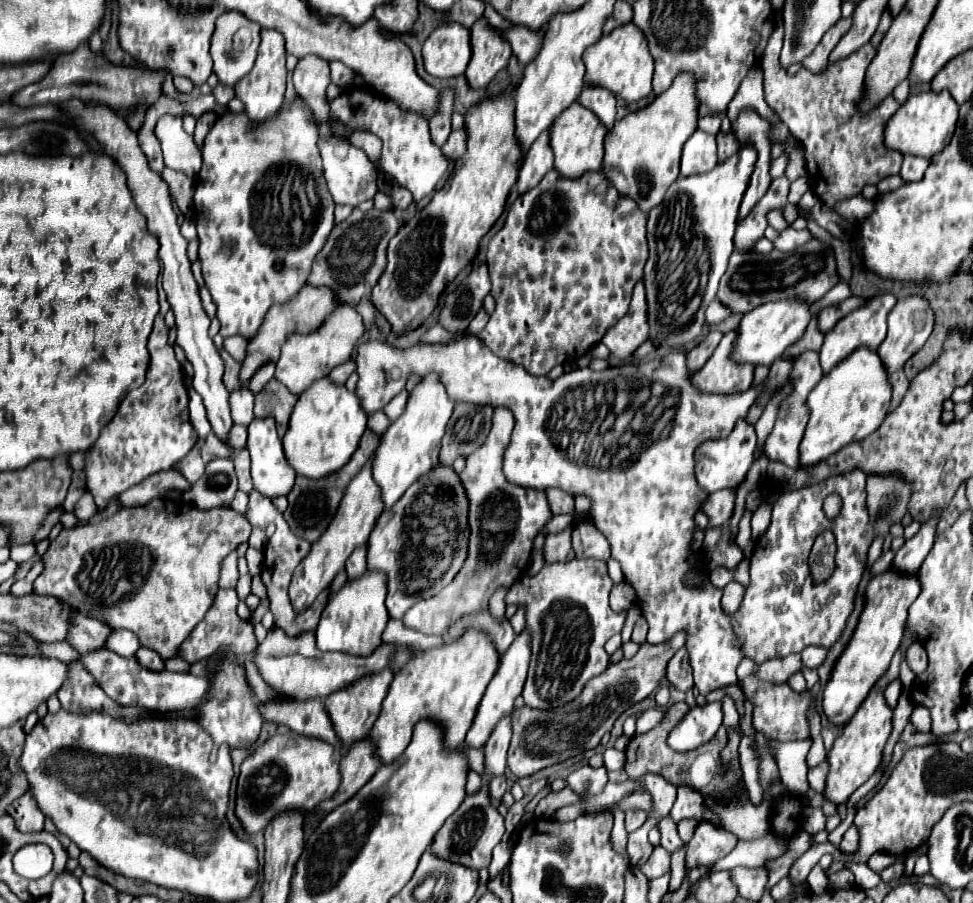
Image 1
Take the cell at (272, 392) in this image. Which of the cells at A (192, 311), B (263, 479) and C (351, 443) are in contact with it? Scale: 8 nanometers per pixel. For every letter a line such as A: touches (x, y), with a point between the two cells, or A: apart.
A: apart
B: touches (274, 423)
C: touches (289, 417)

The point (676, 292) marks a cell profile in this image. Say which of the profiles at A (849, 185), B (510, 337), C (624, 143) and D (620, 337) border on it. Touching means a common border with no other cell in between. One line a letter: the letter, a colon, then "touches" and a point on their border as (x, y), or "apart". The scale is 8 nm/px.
A: apart
B: touches (646, 246)
C: touches (664, 194)
D: touches (646, 309)

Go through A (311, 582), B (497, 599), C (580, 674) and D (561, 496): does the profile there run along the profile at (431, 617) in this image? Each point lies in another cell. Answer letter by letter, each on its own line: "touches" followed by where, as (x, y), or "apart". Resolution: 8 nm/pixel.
A: apart
B: touches (494, 591)
C: touches (517, 579)
D: touches (548, 502)

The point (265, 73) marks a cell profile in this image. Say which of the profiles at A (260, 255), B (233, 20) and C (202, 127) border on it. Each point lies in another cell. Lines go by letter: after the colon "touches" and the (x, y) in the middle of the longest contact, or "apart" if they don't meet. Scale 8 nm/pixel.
A: touches (257, 123)
B: touches (254, 60)
C: apart

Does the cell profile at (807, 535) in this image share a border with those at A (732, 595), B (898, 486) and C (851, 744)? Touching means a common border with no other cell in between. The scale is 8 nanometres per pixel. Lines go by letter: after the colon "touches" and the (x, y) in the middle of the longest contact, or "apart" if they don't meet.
A: touches (740, 602)
B: touches (866, 507)
C: apart

